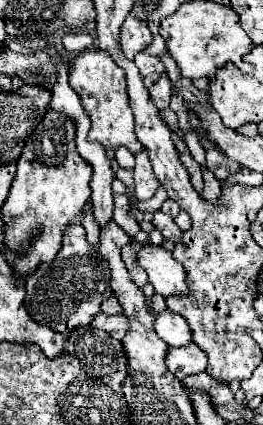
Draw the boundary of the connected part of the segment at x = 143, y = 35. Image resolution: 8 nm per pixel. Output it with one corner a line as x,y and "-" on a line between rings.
126,17
120,33
120,45
126,59
134,59
134,55
144,51
150,43
152,43
152,33
148,25
138,21
136,17

